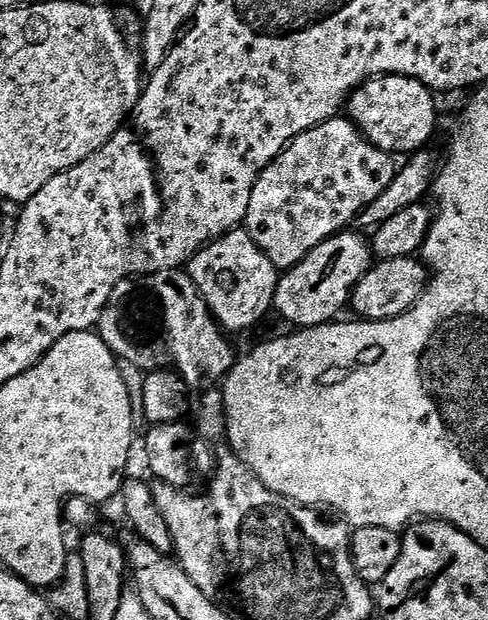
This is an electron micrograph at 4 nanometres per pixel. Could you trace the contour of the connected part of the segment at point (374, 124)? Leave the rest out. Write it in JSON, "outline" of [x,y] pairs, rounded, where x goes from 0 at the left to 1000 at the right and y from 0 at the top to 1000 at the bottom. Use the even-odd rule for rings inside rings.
{"outline":[[[777,121],[717,153],[711,185],[777,240],[830,253],[865,242],[895,211],[895,166],[887,160],[893,160],[889,148],[842,124]]]}

